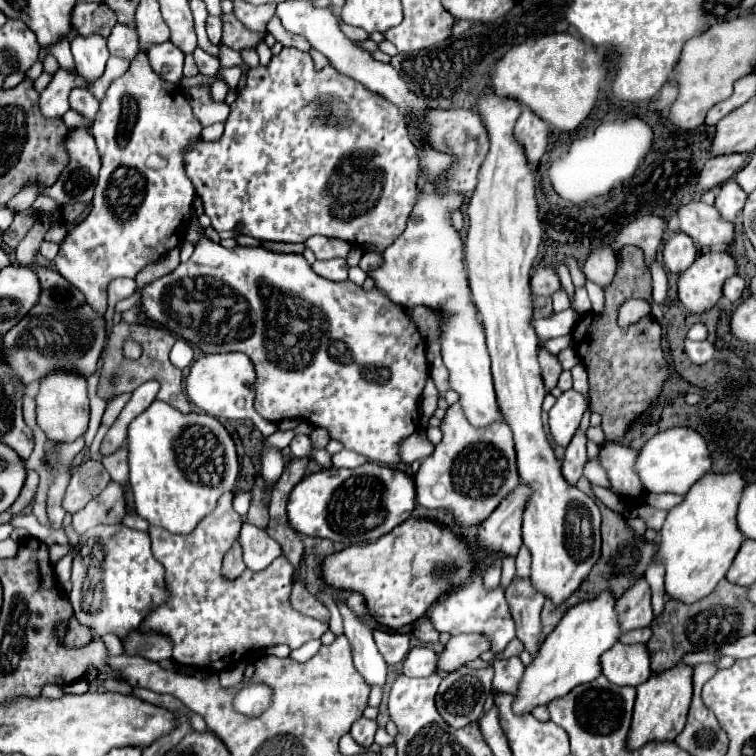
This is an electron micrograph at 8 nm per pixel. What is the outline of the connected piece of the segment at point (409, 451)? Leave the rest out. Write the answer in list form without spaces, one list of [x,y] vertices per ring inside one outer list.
[[[416,432],[416,434],[412,434],[410,438],[406,438],[404,442],[402,442],[402,458],[404,458],[404,462],[408,462],[408,464],[412,464],[412,462],[416,462],[416,460],[426,460],[430,454],[434,452],[434,444],[426,438],[426,434],[422,432]]]

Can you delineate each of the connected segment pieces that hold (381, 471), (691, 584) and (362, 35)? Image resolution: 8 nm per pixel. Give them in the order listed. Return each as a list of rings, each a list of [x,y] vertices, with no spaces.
[[[368,462],[354,470],[332,468],[302,478],[288,500],[288,522],[304,536],[328,538],[336,544],[374,542],[412,516],[416,506],[414,478],[390,466]]]
[[[706,474],[702,476],[684,502],[668,512],[658,534],[658,562],[664,564],[664,592],[678,602],[696,602],[708,596],[726,576],[744,536],[736,528],[736,510],[744,492],[740,474]]]
[[[340,20],[340,26],[342,26],[344,34],[346,34],[350,40],[354,40],[354,42],[362,42],[362,40],[368,40],[368,34],[366,34],[362,28],[352,28],[352,26],[344,24],[342,20]]]

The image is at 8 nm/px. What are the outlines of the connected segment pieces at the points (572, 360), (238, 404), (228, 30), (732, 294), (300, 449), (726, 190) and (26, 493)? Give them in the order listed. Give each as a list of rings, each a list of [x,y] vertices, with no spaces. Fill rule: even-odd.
[[[566,348],[566,350],[562,350],[562,352],[558,354],[558,358],[560,358],[564,370],[570,370],[574,364],[580,362],[580,358],[578,358],[578,354],[576,354],[574,348]]]
[[[242,352],[206,354],[192,364],[190,374],[186,376],[186,394],[202,412],[226,420],[251,420],[254,427],[264,437],[268,437],[278,428],[275,423],[262,418],[254,410],[254,380],[256,380],[254,366],[246,354]]]
[[[224,14],[222,16],[222,22],[224,22],[222,42],[226,46],[230,46],[232,50],[256,48],[258,42],[266,36],[266,32],[264,34],[254,34],[252,30],[246,30],[246,26],[242,26],[242,22],[234,18],[234,14]]]
[[[734,274],[734,276],[730,276],[730,278],[724,282],[724,298],[728,298],[730,302],[736,302],[736,300],[740,300],[744,288],[746,288],[744,278],[740,278],[738,274]]]
[[[298,434],[294,436],[294,440],[290,442],[290,450],[296,458],[310,458],[314,448],[312,448],[312,442],[310,442],[310,436],[306,434]]]
[[[730,178],[720,186],[720,192],[716,196],[716,208],[722,214],[722,218],[732,222],[736,218],[736,214],[744,208],[746,198],[748,198],[748,194],[738,186],[738,182],[734,178]]]
[[[28,470],[28,476],[26,476],[26,482],[24,482],[24,488],[22,488],[18,500],[14,502],[14,506],[10,506],[10,512],[12,512],[14,516],[20,514],[20,512],[32,502],[34,494],[36,494],[36,488],[38,488],[38,472]]]

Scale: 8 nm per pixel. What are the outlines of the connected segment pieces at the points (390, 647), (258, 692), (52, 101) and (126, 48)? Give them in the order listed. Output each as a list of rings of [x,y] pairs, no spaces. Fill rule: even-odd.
[[[378,630],[378,632],[374,632],[374,640],[376,640],[376,646],[388,666],[400,664],[410,650],[410,636],[408,634],[390,634],[390,632]]]
[[[248,684],[234,698],[234,708],[248,716],[260,716],[272,698],[272,690],[264,684]]]
[[[60,68],[48,88],[40,94],[40,110],[46,118],[60,118],[68,110],[68,96],[74,88],[88,86],[86,78],[78,72],[68,72]]]
[[[118,22],[108,36],[108,50],[112,56],[134,60],[136,54],[140,52],[140,42],[134,26],[126,26]]]

